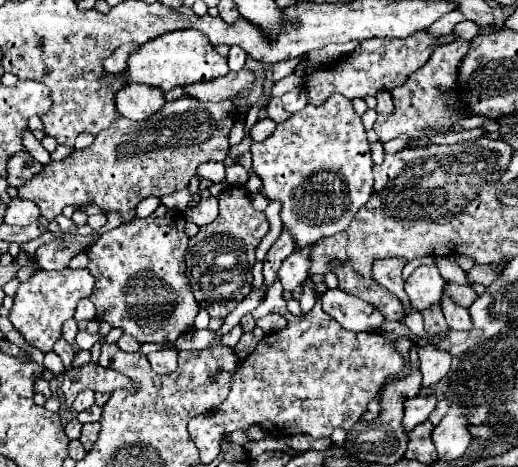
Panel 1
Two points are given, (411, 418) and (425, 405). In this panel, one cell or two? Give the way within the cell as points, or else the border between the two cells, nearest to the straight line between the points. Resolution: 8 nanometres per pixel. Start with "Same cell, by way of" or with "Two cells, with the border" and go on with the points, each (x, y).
Same cell, by way of (415, 415)

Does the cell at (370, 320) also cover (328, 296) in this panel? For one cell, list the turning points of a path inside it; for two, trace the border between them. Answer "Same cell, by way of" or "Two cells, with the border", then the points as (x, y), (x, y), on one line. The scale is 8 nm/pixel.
Same cell, by way of (369, 321), (347, 305)

